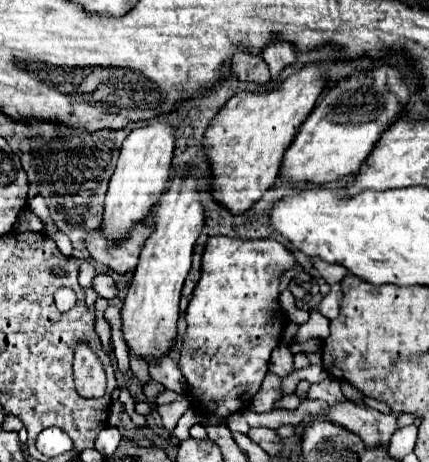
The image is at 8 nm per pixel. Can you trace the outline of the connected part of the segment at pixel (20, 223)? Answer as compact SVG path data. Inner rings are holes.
M25 207L21 211L21 217L17 217L17 231L43 231L45 223L31 211L31 207Z

